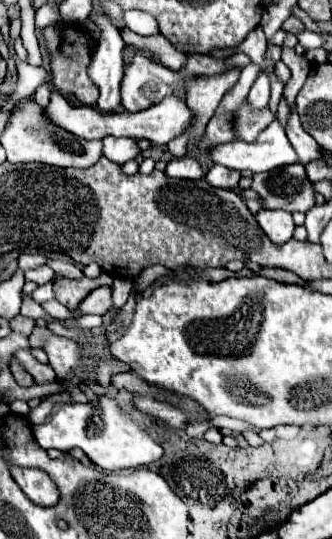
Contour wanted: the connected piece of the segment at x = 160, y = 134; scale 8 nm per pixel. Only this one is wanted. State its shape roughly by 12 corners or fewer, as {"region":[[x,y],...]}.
{"region":[[54,88],[46,116],[84,138],[166,144],[190,124],[178,96],[140,112],[70,106]]}

